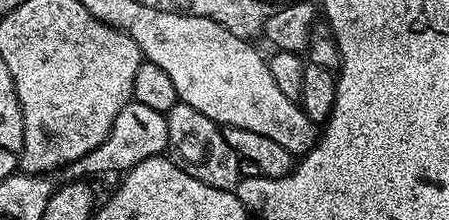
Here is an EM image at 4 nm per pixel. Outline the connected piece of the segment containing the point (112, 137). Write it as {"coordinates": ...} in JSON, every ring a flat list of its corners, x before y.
{"coordinates":[[133,99,123,107,120,115,116,115,116,123,112,123,112,131,108,131,108,139,100,143,88,155,76,159,67,165,64,173,70,181,89,178,89,173,125,174,127,169,136,167,136,163,144,163,144,159,163,156,168,149,168,123,165,113,152,111,152,107,144,107,144,103]]}

